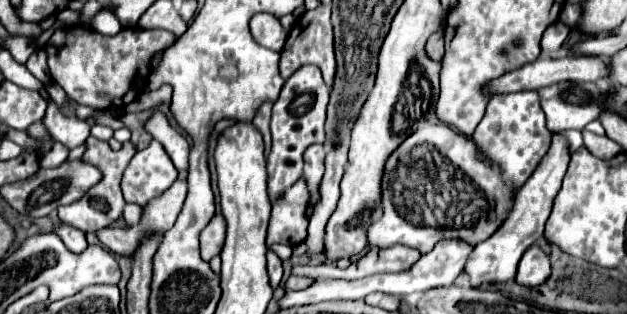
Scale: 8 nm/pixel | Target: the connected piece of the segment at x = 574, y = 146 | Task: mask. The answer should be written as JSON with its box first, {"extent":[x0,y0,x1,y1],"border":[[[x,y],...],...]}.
{"extent":[560,130,583,156],"border":[[[567,130],[560,132],[563,136],[566,136],[568,143],[570,144],[570,156],[583,145],[582,133],[576,130]]]}

